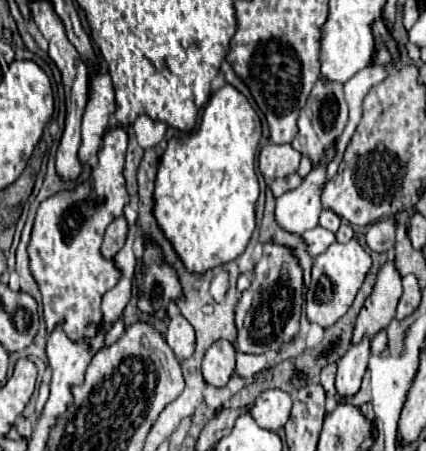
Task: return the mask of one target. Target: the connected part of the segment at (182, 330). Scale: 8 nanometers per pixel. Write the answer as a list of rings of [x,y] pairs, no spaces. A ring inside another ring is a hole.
[[[177,315],[169,321],[165,339],[179,361],[185,361],[195,353],[195,329],[183,315]]]

